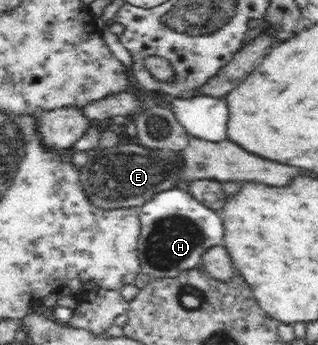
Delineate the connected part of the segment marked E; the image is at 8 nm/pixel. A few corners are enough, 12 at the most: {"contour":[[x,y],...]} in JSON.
{"contour":[[123,137],[79,179],[102,210],[140,207],[200,179],[278,187],[300,169],[229,139],[174,150]]}

